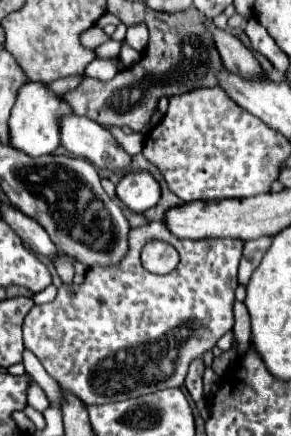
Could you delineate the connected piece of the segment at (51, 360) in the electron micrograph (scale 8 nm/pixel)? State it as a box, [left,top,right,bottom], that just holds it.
[24,225,244,405]

